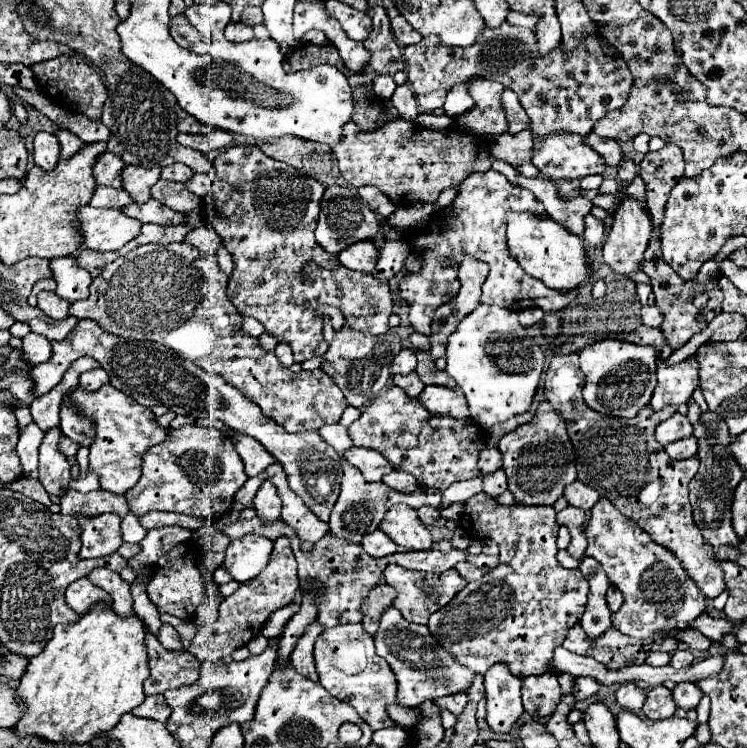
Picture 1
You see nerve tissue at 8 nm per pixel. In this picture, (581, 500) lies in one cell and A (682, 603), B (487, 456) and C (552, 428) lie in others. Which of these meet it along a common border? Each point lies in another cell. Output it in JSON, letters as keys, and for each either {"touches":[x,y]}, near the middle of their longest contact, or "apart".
{"A":{"touches":[595,503]},"B":"apart","C":{"touches":[567,485]}}

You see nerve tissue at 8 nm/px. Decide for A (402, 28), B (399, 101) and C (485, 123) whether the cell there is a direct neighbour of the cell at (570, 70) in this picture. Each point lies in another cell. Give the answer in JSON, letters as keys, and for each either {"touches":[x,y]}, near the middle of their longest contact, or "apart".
{"A":{"touches":[413,43]},"B":{"touches":[413,93]},"C":{"touches":[486,78]}}

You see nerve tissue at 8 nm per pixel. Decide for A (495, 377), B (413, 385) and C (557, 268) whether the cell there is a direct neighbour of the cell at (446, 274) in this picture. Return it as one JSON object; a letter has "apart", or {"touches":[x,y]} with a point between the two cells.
{"A":{"touches":[501,306]},"B":"apart","C":{"touches":[518,262]}}

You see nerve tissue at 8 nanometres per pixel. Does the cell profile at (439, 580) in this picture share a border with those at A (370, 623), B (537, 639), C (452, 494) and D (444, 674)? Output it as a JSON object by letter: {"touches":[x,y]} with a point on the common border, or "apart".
{"A":{"touches":[394,589]},"B":{"touches":[447,603]},"C":"apart","D":{"touches":[406,618]}}

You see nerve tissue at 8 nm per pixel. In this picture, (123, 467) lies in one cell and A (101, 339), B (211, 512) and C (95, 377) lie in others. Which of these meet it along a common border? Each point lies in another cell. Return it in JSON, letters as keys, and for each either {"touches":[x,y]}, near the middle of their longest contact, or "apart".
{"A":{"touches":[129,396]},"B":{"touches":[141,460]},"C":{"touches":[92,391]}}

